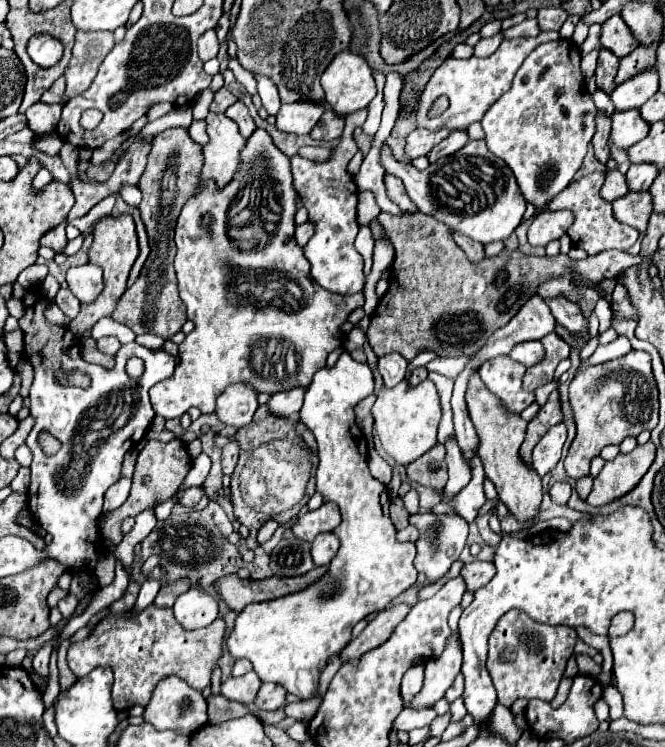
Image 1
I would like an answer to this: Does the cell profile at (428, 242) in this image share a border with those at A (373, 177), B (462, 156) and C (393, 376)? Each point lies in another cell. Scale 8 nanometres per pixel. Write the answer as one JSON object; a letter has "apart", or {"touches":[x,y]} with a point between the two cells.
{"A":{"touches":[390,213]},"B":{"touches":[435,219]},"C":{"touches":[396,352]}}

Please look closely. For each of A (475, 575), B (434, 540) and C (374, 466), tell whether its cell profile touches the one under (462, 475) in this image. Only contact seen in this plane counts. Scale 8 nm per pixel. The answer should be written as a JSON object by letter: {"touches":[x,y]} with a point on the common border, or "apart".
{"A":"apart","B":"apart","C":"apart"}

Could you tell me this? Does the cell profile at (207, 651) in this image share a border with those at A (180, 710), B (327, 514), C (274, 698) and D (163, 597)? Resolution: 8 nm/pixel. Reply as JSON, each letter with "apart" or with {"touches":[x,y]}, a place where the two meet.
{"A":{"touches":[169,676]},"B":"apart","C":"apart","D":{"touches":[161,607]}}

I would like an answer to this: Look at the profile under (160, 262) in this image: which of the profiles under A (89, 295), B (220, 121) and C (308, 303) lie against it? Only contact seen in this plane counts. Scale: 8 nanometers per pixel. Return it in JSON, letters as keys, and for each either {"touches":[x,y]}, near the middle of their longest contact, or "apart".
{"A":"apart","B":{"touches":[202,168]},"C":{"touches":[175,254]}}

